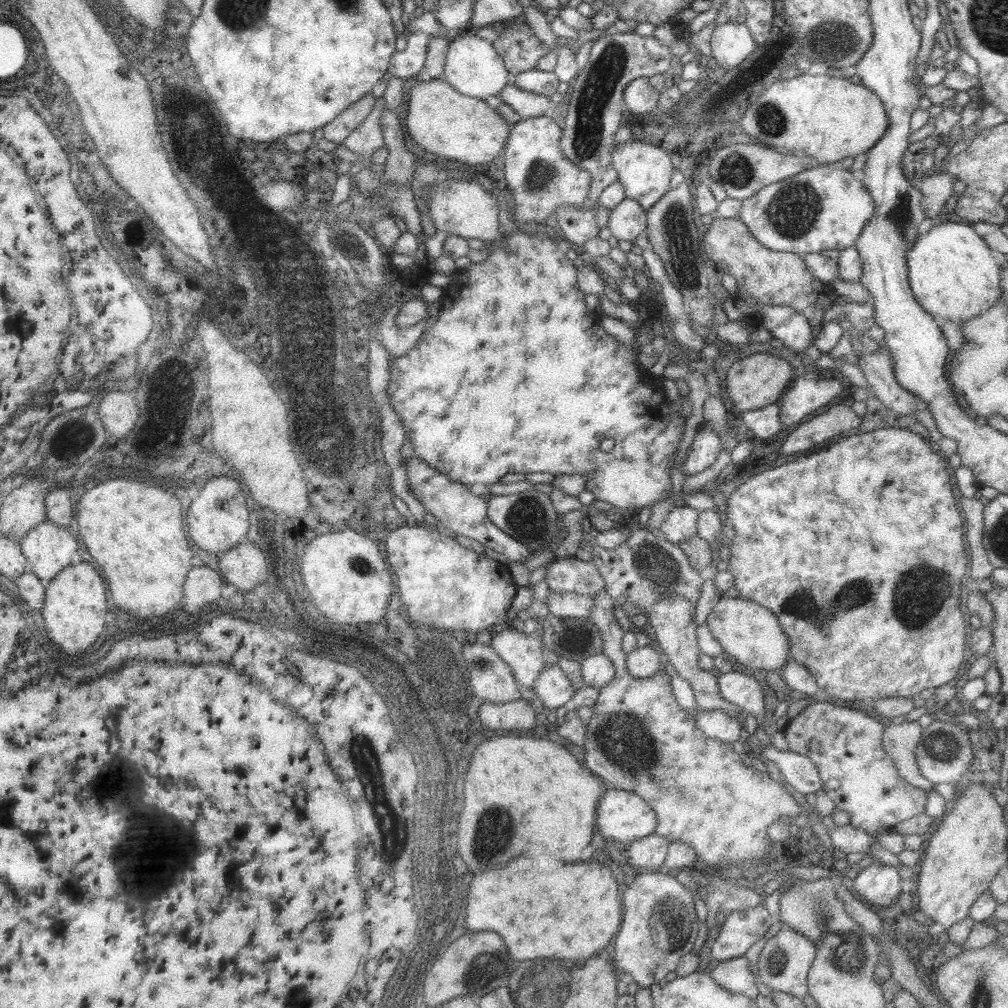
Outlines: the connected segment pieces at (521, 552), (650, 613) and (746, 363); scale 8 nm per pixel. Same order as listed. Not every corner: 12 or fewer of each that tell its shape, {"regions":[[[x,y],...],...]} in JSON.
{"regions":[[[404,460],[412,493],[438,524],[522,562],[526,545],[488,521],[488,500]],[[681,596],[647,610],[653,643],[703,710],[740,708],[720,696],[718,677],[698,666],[694,603]],[[755,353],[727,372],[726,394],[740,412],[777,403],[793,363]]]}

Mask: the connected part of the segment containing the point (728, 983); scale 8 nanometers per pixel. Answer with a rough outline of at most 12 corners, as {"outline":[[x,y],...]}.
{"outline":[[745,956],[719,962],[709,976],[728,992],[759,995]]}

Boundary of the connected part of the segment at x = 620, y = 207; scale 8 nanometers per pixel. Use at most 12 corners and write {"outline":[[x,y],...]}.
{"outline":[[625,198],[611,210],[607,227],[633,243],[645,232],[646,210]]}

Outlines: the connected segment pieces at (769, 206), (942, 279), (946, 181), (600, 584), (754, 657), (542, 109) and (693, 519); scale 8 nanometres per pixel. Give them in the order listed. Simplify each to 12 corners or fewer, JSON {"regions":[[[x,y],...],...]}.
{"regions":[[[848,168],[804,169],[742,201],[760,244],[844,250],[874,214]],[[937,222],[906,253],[928,314],[958,324],[1002,294],[971,224]],[[945,172],[920,184],[926,218],[937,218],[953,202],[956,178]],[[557,559],[551,592],[595,596],[605,584],[592,561]],[[721,595],[705,620],[745,671],[780,671],[790,642],[776,614]],[[512,80],[485,100],[506,104],[524,120],[552,114],[549,97],[524,91]],[[674,507],[660,529],[672,546],[696,535],[699,513]]]}

